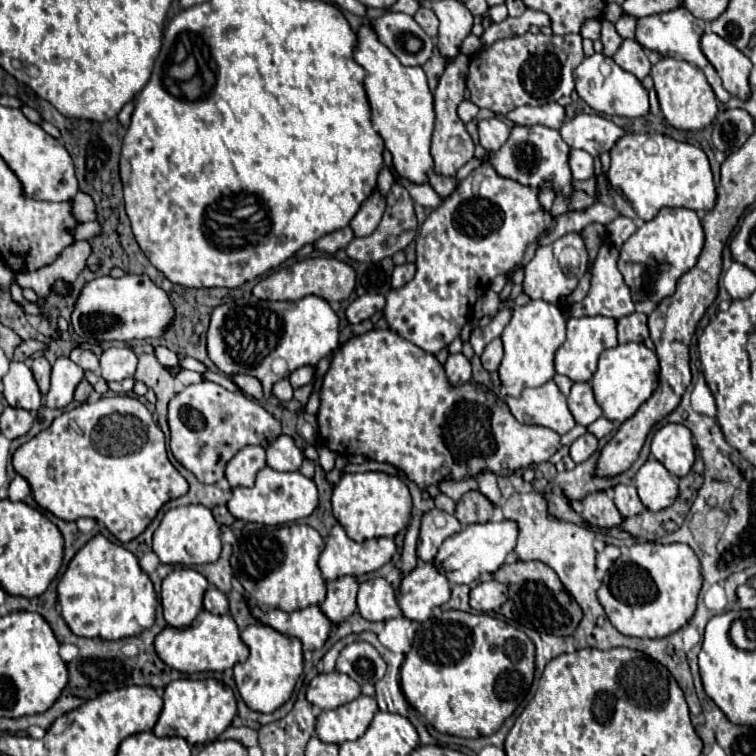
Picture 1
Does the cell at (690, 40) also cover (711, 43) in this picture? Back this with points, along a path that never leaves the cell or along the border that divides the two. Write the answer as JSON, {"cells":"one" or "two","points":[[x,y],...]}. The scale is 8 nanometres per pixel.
{"cells":"two","points":[[707,27],[706,32],[701,38],[703,54],[715,67],[717,74],[721,77],[722,85],[724,85],[725,90],[732,97]]}

